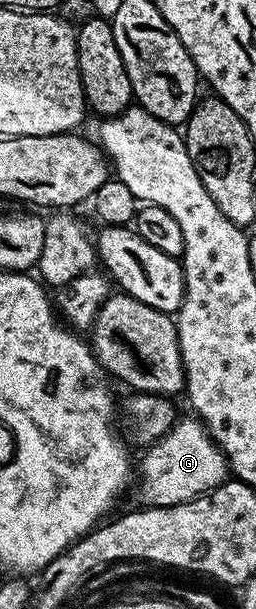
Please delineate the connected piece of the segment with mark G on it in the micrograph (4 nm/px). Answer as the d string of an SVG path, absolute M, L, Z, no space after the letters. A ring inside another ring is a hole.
M180 417L164 437L146 449L139 466L137 494L140 505L171 507L187 503L202 494L210 494L230 477L225 453L215 444L204 423L196 417L188 417Z

